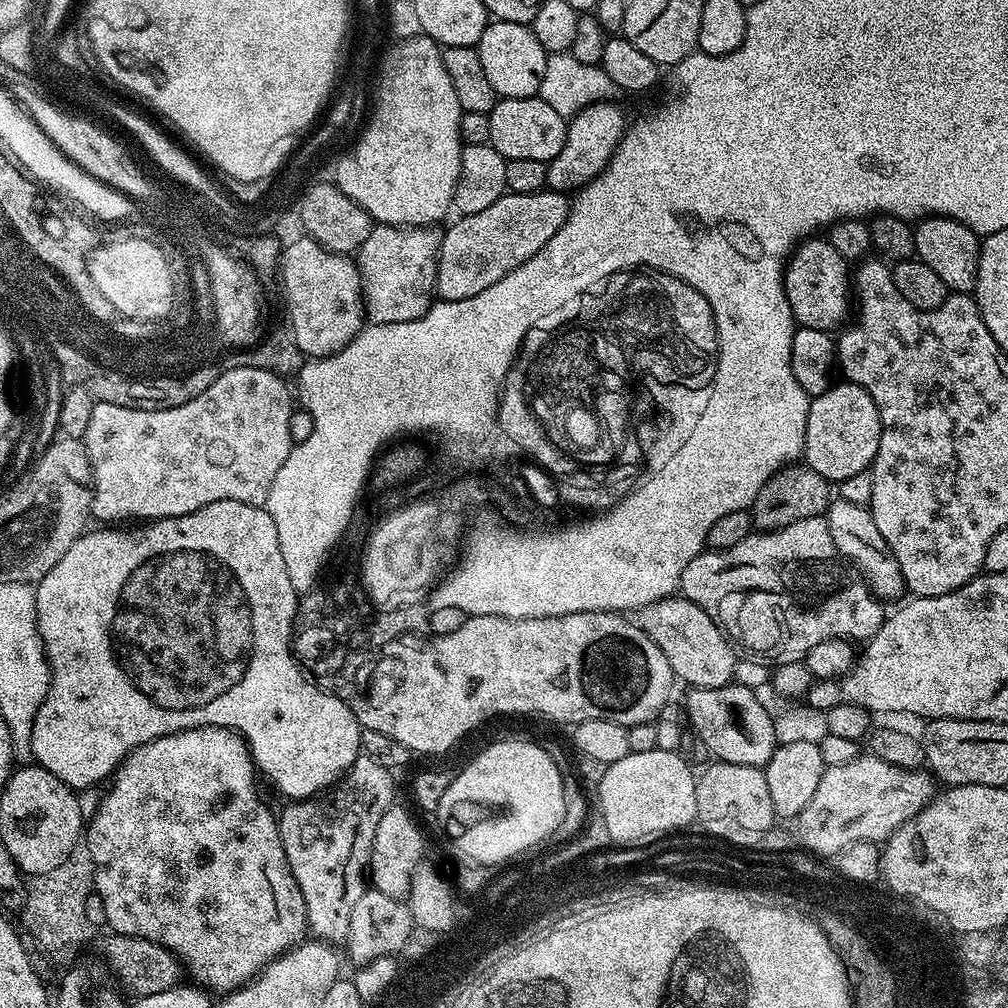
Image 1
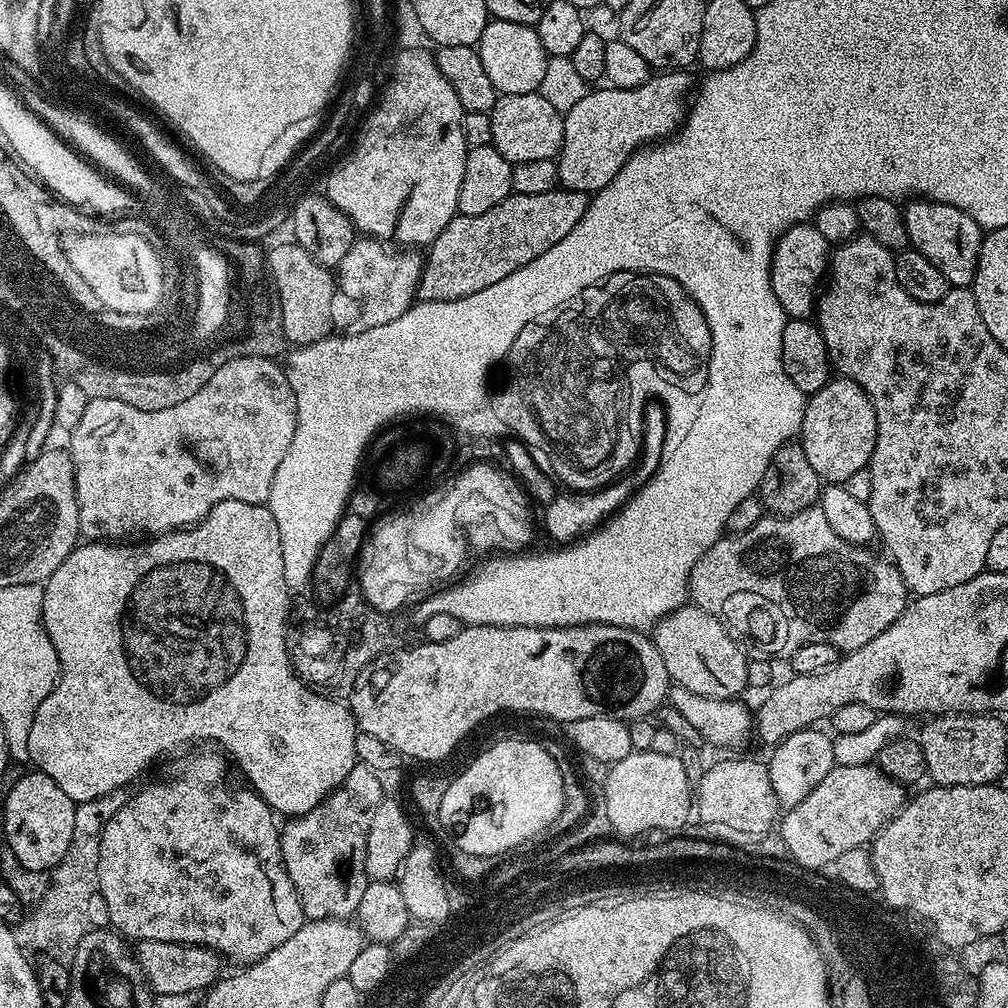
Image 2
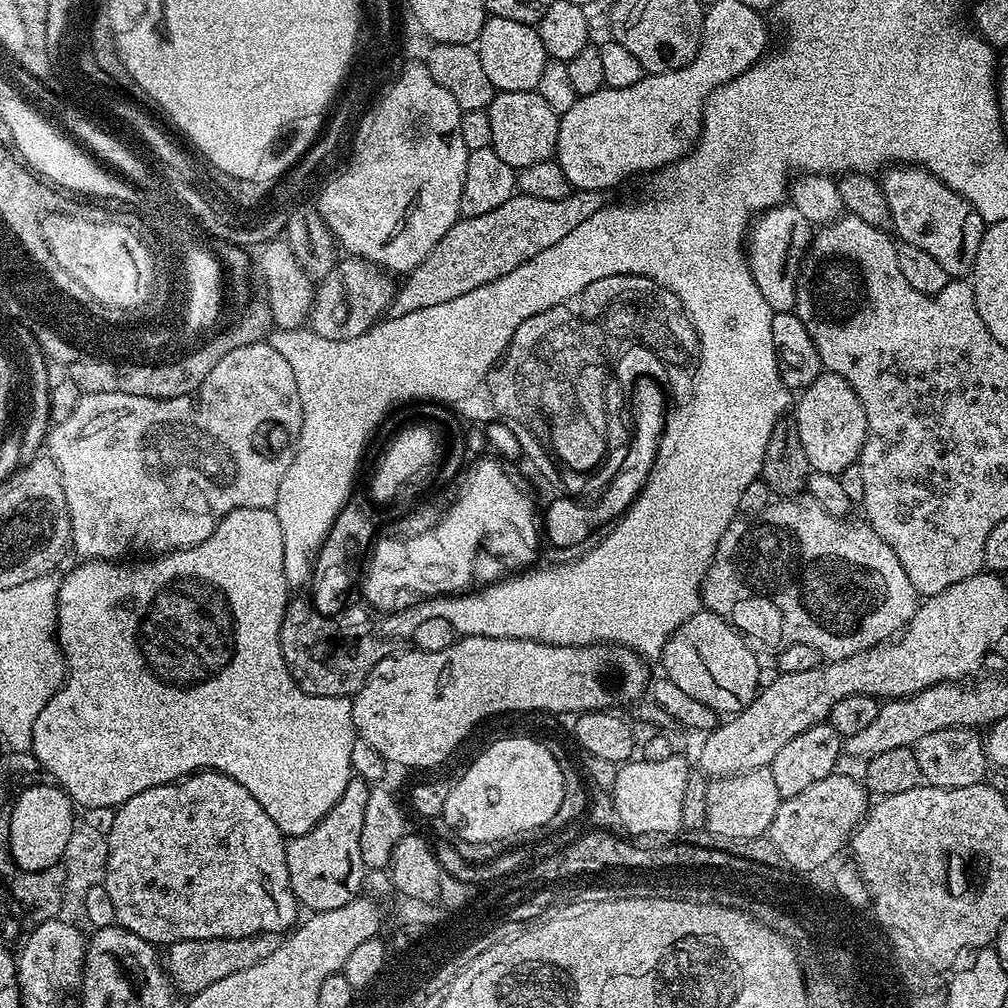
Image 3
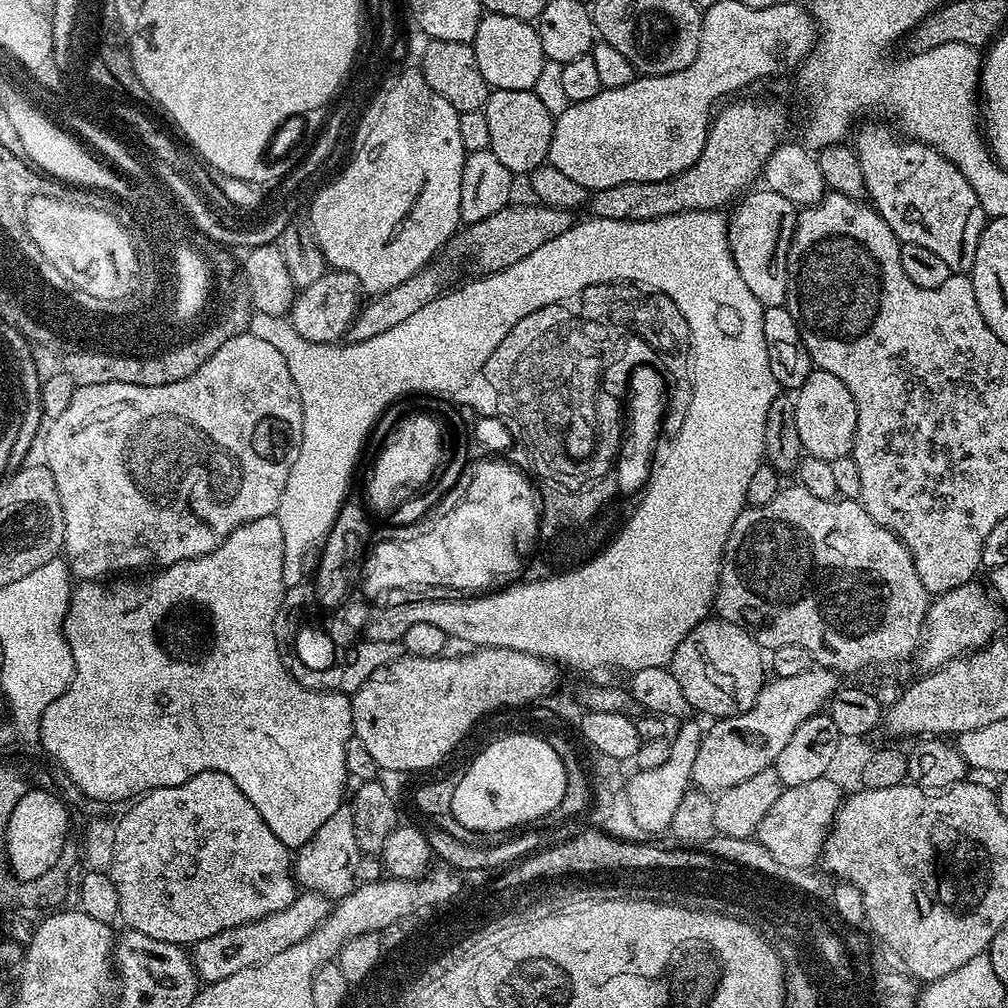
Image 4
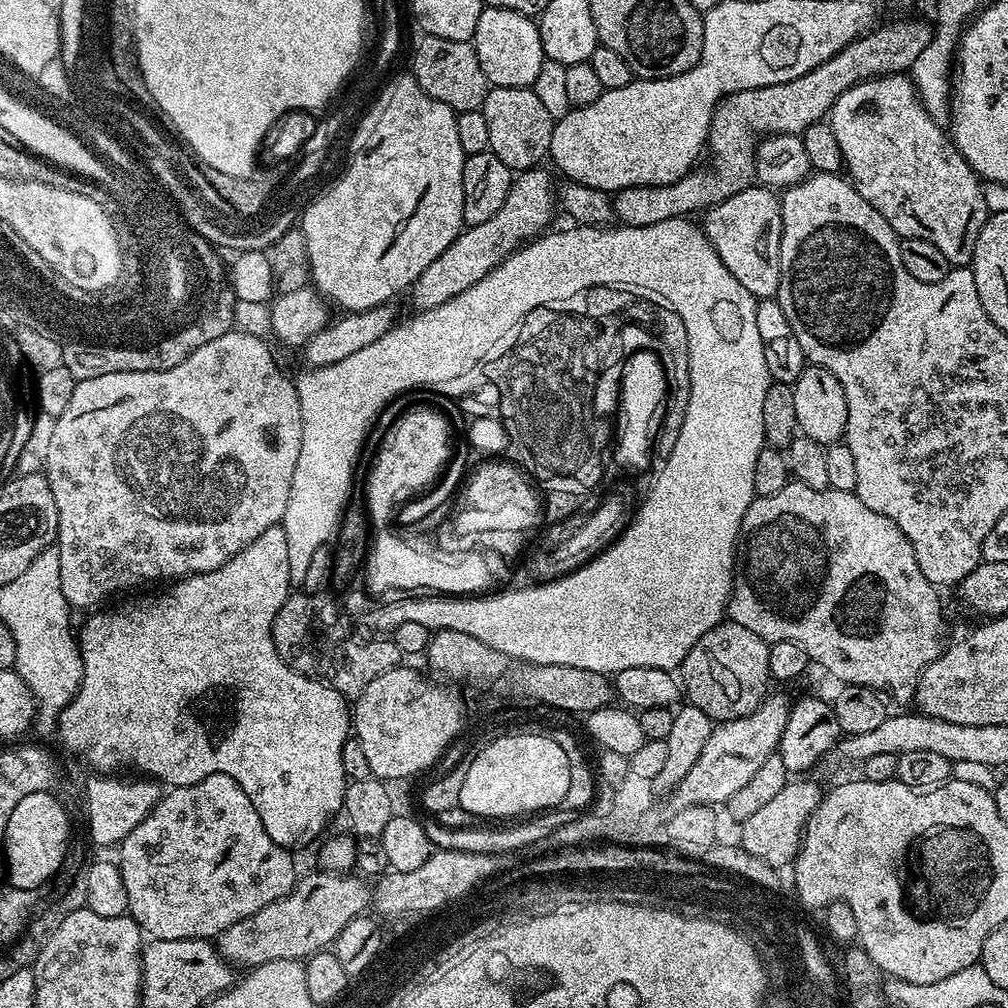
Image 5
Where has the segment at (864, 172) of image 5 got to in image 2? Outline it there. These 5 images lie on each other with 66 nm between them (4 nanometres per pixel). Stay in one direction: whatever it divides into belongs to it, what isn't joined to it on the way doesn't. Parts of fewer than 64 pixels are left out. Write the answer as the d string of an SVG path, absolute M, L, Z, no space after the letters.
M916 198L909 204L912 205L903 209L909 245L918 254L930 258L930 262L934 262L934 266L938 266L938 270L946 274L952 288L969 287L976 276L980 257L982 230L978 222L974 222L968 212L937 200Z

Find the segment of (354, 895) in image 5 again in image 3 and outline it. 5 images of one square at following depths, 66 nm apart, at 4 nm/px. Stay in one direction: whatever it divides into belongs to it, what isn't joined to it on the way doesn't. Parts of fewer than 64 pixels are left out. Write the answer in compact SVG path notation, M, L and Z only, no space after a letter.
M262 932L259 936L242 938L175 940L166 948L168 979L172 981L172 987L177 993L195 994L206 990L206 986L214 986L214 982L219 982L222 978L230 978L230 974L238 974L238 970L246 970L246 966L254 966L262 962L262 958L270 958L277 943L278 936L275 932Z

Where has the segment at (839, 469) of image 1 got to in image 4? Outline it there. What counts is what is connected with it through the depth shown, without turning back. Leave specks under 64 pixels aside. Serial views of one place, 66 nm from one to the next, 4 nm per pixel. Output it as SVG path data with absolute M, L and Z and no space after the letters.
M813 370L810 378L802 382L795 398L794 422L798 422L798 438L802 438L805 453L830 461L849 455L856 437L858 410L854 406L854 394L846 390L842 378L834 378L834 374L829 372Z

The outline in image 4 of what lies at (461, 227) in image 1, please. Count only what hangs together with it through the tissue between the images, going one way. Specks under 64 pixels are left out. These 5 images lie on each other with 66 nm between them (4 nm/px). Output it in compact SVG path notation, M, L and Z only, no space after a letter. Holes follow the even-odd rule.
M735 100L728 102L733 104L725 103L713 115L712 122L708 125L706 146L694 166L673 176L671 180L622 182L618 186L593 191L586 205L587 211L592 211L589 213L597 220L610 218L622 222L642 222L679 212L720 210L725 207L723 204L732 199L735 201L741 194L747 193L755 185L752 183L761 179L764 164L772 151L785 139L788 116L780 104ZM539 202L531 203L513 203L498 210L498 214L490 214L490 218L482 218L482 222L474 222L457 231L455 237L440 249L432 263L406 278L406 282L373 295L369 299L372 301L369 304L367 301L356 313L354 322L348 328L347 339L353 344L366 342L366 338L374 338L378 334L383 334L385 330L398 326L405 318L410 318L410 314L422 310L426 302L437 300L464 267L469 268L476 276L489 276L491 272L506 270L506 266L522 262L526 254L534 254L538 246L550 242L550 238L558 238L558 234L566 234L566 230L572 228L573 213L551 208Z

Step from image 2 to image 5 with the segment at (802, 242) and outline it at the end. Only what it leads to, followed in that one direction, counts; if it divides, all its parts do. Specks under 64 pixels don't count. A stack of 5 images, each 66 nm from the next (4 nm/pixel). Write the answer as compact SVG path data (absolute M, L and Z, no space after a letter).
M753 186L726 198L726 202L715 204L703 213L702 227L726 270L730 270L752 296L760 300L775 297L782 274L780 255L784 227L780 196L773 189Z

